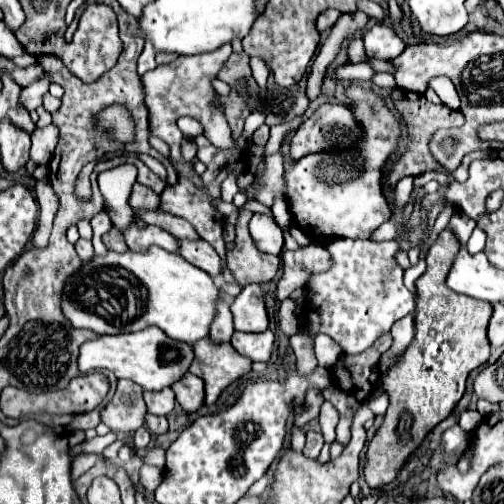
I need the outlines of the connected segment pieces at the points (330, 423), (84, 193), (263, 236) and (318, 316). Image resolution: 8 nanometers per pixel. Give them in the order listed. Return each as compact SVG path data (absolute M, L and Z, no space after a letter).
M323 401L321 413L319 413L319 425L321 425L321 433L323 433L325 443L333 443L335 441L337 423L339 423L339 411L333 407L331 401Z
M87 165L81 169L79 179L77 179L77 187L75 187L75 195L83 201L87 201L91 197L91 185L87 183Z
M253 215L249 221L249 231L259 251L269 255L281 255L283 231L277 227L271 215Z
M335 239L325 245L325 249L331 255L331 267L323 273L309 275L307 291L311 293L311 297L301 307L301 311L307 319L305 329L311 339L315 339L319 333L325 333L325 335L333 337L337 343L341 343L341 347L347 351L347 355L359 355L367 347L371 347L375 343L375 339L389 333L391 325L397 319L401 319L403 315L407 315L415 309L415 299L413 299L411 291L403 285L403 271L395 263L395 251L397 251L395 245L397 245L397 241L377 243L377 241L361 241L361 239L355 239L355 241Z

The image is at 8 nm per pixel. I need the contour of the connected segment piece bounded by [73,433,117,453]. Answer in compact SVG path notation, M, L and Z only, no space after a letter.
M107 433L105 437L93 437L93 439L85 439L83 443L73 447L73 453L101 453L107 445L111 445L117 439L115 433Z

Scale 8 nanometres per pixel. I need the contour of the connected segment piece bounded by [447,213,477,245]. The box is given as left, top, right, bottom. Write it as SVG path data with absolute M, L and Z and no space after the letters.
M455 213L453 217L451 217L451 221L449 221L449 231L457 237L457 241L463 245L463 243L467 243L467 239L469 239L469 235L471 235L471 231L475 229L475 221L473 219L467 219L463 213Z

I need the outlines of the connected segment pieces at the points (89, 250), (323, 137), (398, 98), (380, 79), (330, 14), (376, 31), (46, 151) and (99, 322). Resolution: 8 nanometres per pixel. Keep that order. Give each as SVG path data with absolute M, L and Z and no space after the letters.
M79 239L79 241L75 243L75 249L77 249L81 261L87 261L87 259L91 259L91 257L95 255L95 253L93 253L93 245L91 245L89 239Z
M321 105L293 135L291 157L297 161L303 155L333 149L341 143L347 149L359 139L359 125L353 121L353 113L345 105Z
M395 89L391 97L393 97L393 101L395 101L397 111L403 115L405 127L409 129L409 147L407 147L407 151L403 153L403 157L399 159L399 163L393 167L393 171L391 171L391 175L389 175L389 185L391 185L391 187L395 187L395 183L397 183L399 179L403 179L405 175L417 177L417 175L423 175L423 173L427 173L427 171L447 173L447 175L451 175L451 177L457 179L457 181L465 181L465 179L467 179L469 163L471 163L473 159L485 159L485 157L487 157L487 153L469 153L469 155L463 159L463 163L461 163L455 171L447 171L447 169L431 155L431 151L429 151L429 141L431 141L431 137L435 135L435 131L437 131L439 127L461 127L461 125L465 123L463 113L461 113L461 111L455 111L455 109L449 109L449 107L445 107L445 105L433 105L433 103L429 103L421 93L413 93L413 91Z
M377 72L372 78L372 82L382 88L393 89L396 88L395 79L392 74L386 72Z
M327 9L327 11L323 11L319 17L317 17L317 31L321 33L323 29L331 29L335 23L337 23L337 19L339 19L339 11L333 11L333 9Z
M377 23L369 29L365 29L363 41L365 41L367 57L373 57L373 59L389 61L389 59L399 57L405 49L403 39L393 31L393 27L389 27L385 23Z
M53 125L37 127L31 134L31 161L49 163L55 143L57 143L57 127Z
M149 247L143 253L107 251L67 277L61 291L61 311L73 327L91 329L99 335L131 333L155 325L171 339L191 345L209 335L215 295L219 289L211 277L177 253L167 253L161 247Z

